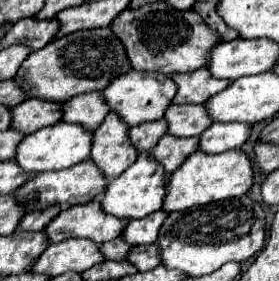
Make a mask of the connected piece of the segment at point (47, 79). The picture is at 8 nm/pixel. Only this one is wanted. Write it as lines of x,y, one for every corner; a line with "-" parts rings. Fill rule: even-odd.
110,27
86,29
68,37
60,37
46,47
32,51
22,63
16,83
24,87
30,97
44,97
48,101
64,103
80,93
102,91
114,77
124,75
130,69
132,65
124,53
124,45

